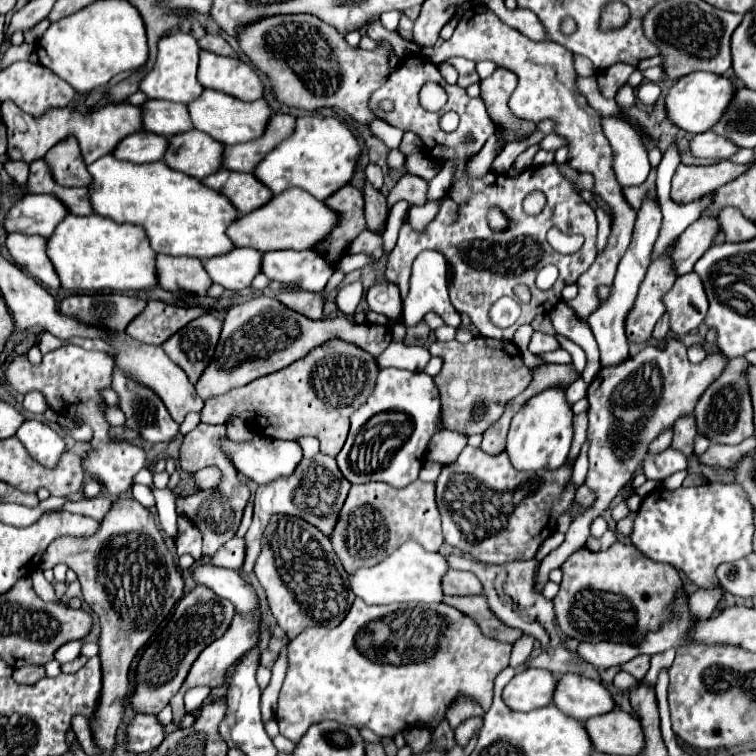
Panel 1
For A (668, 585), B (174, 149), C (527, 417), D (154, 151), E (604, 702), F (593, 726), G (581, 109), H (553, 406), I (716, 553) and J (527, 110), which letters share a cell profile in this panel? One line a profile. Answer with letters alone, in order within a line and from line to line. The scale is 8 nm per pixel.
A
B
C H
D
E
F
G J
I

